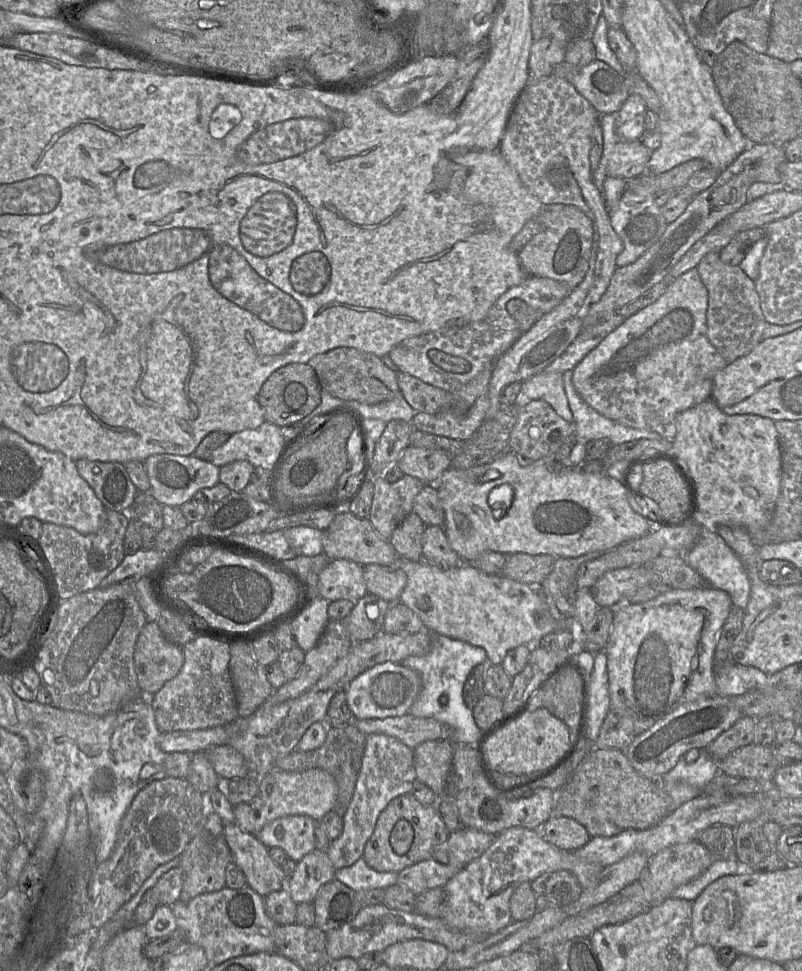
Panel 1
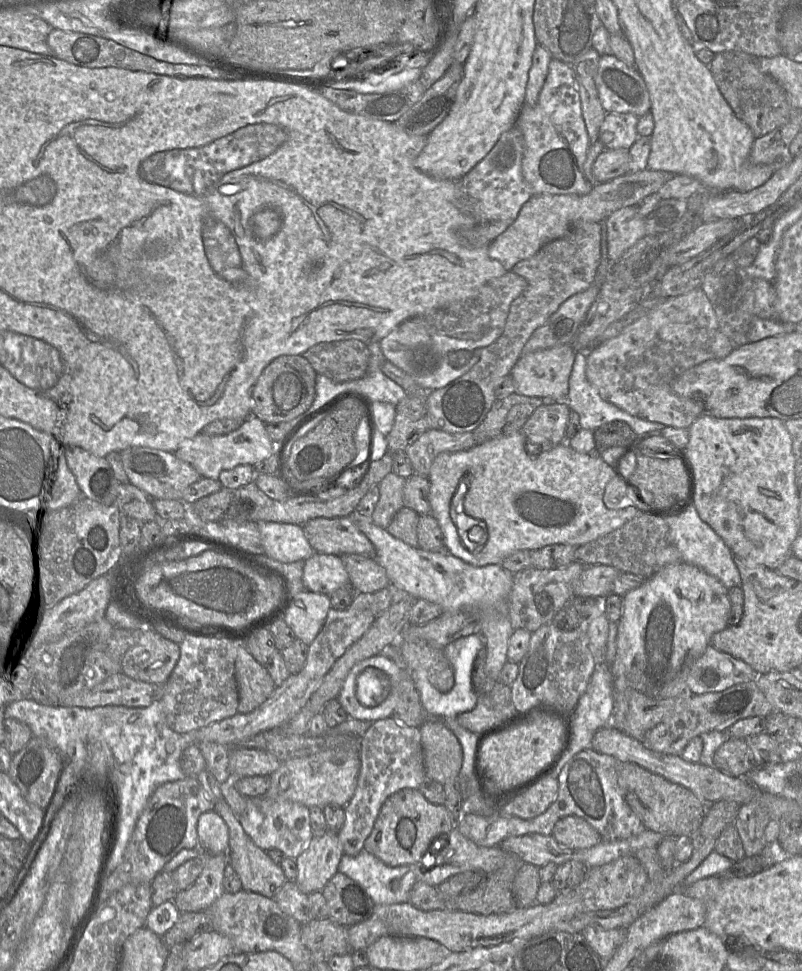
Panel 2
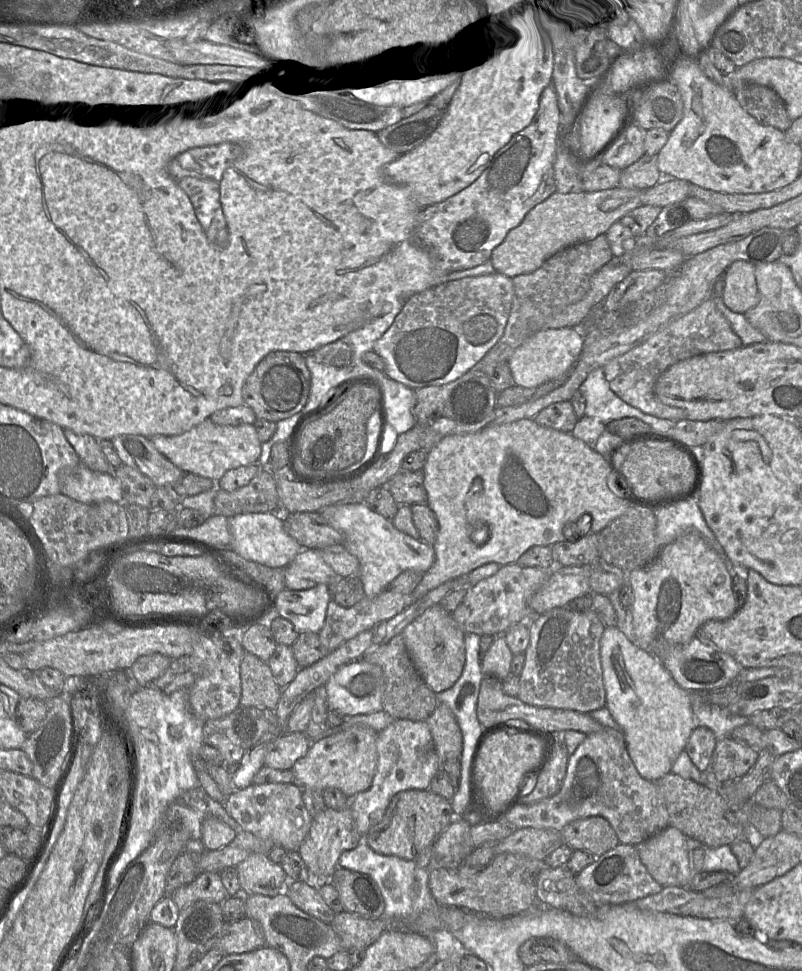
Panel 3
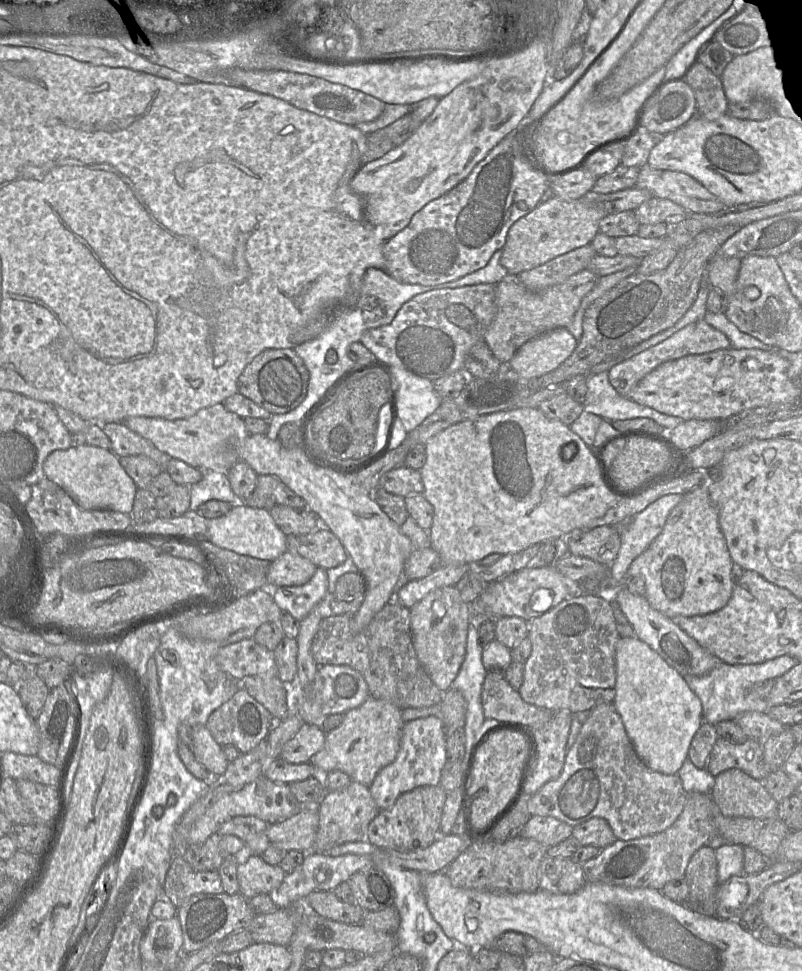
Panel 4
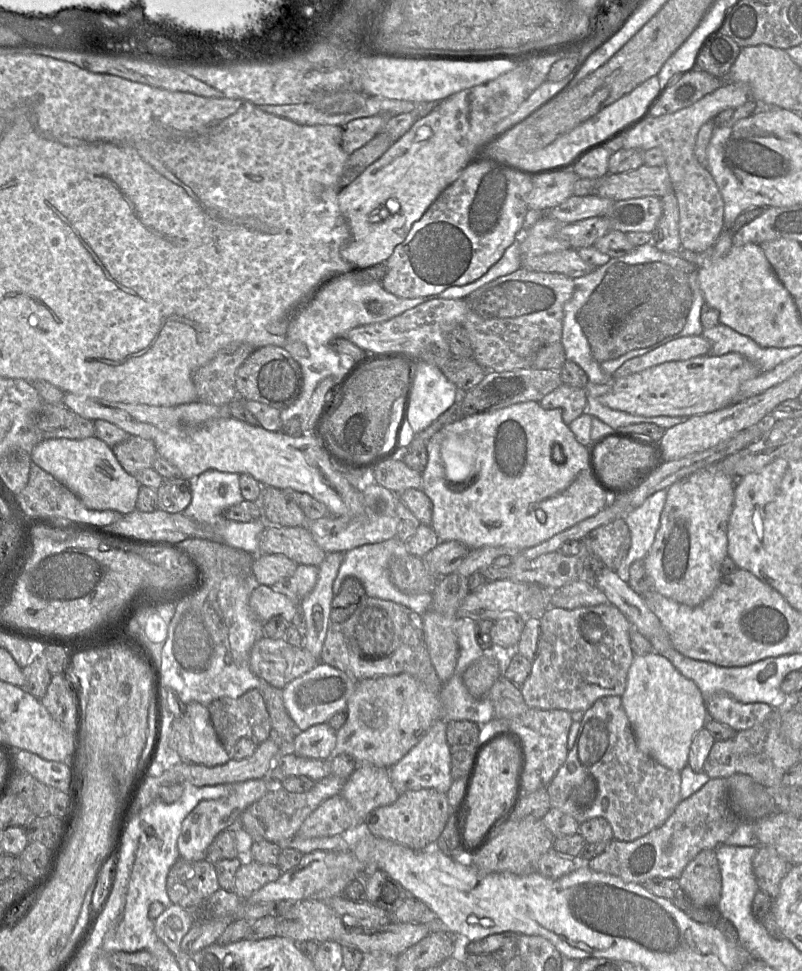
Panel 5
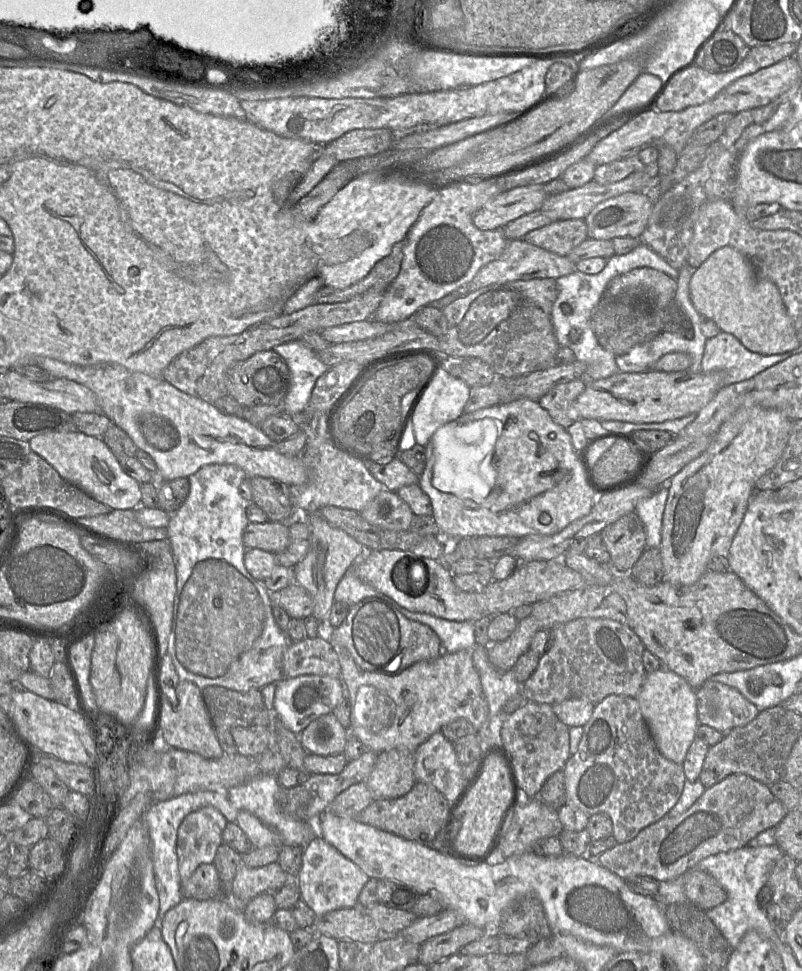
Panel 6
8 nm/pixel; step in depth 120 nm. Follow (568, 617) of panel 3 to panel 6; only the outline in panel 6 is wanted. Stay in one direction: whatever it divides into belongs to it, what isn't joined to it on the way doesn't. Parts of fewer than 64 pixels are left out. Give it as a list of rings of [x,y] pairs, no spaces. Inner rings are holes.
[[[578,618],[557,624],[550,632],[551,645],[540,657],[535,672],[522,684],[527,701],[552,706],[570,698],[583,698],[596,705],[609,695],[637,696],[647,675],[642,659],[645,649],[628,625],[606,618]]]

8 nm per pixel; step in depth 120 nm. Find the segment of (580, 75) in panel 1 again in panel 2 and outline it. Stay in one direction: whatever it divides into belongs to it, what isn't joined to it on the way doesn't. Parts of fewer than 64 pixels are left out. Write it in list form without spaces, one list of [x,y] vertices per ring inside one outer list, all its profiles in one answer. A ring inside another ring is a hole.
[[[613,54],[600,56],[595,84],[607,113],[632,113],[640,118],[651,110],[650,94],[641,74]]]

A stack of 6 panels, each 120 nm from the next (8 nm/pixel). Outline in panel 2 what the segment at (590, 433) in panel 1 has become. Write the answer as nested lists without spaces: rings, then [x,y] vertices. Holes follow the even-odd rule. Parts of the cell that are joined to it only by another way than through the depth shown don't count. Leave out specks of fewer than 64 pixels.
[[[577,352],[569,380],[568,405],[580,418],[581,428],[595,431],[600,426],[623,421],[642,436],[662,430],[663,424],[634,417],[603,399],[598,389],[586,377],[587,353]]]

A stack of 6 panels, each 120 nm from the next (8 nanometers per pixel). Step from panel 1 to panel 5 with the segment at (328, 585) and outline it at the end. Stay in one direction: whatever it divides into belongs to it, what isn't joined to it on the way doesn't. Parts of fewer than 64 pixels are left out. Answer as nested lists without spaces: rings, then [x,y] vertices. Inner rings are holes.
[[[260,554],[252,564],[252,574],[260,585],[272,586],[294,574],[298,564],[283,554]]]

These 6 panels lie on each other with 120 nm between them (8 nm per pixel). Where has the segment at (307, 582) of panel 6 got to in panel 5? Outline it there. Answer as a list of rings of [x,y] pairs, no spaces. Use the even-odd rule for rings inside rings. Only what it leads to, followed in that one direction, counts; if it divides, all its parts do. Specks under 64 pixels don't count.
[[[342,552],[327,553],[318,566],[317,581],[313,590],[299,604],[299,611],[306,623],[302,647],[318,659],[330,624],[332,587],[343,559]]]

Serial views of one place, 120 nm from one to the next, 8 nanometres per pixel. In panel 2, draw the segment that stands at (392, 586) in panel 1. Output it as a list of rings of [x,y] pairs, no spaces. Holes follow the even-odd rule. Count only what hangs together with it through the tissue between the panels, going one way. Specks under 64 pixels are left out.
[[[358,554],[339,556],[357,593],[375,593],[390,584],[386,570],[374,557]]]

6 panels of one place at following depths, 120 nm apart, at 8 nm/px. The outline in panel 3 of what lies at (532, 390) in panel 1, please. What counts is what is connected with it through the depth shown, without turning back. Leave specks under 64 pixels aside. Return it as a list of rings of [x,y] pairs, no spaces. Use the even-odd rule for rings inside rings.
[[[578,328],[542,330],[527,339],[509,358],[507,364],[514,385],[534,388],[558,379],[572,370],[583,348],[583,333]]]

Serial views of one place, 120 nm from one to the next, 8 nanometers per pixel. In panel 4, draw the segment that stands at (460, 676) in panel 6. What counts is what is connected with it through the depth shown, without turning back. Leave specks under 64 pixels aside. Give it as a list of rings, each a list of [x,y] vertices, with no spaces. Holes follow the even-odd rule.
[[[369,696],[362,705],[344,714],[340,726],[326,733],[325,743],[311,763],[319,775],[339,770],[346,773],[351,781],[370,787],[379,771],[397,756],[405,724],[401,714],[402,709],[393,703]]]

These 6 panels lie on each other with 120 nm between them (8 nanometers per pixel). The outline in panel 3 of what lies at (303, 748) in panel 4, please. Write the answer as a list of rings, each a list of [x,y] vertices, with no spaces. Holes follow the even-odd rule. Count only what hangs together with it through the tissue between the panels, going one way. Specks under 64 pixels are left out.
[[[305,732],[284,733],[268,742],[264,766],[277,769],[291,769],[293,764],[306,755],[312,740]]]

